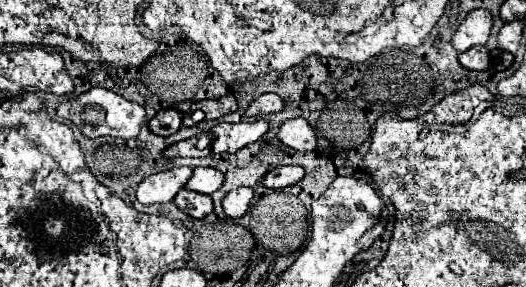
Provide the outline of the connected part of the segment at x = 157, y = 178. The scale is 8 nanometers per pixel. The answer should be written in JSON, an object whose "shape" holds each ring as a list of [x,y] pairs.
{"shape":[[[179,166],[173,170],[157,172],[139,182],[137,186],[137,200],[141,204],[155,204],[155,202],[171,202],[175,194],[183,188],[183,184],[189,180],[191,168]]]}

